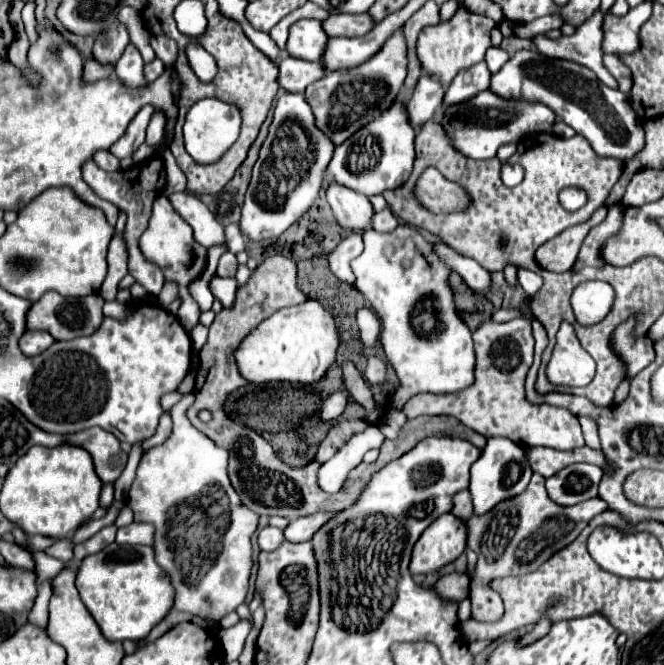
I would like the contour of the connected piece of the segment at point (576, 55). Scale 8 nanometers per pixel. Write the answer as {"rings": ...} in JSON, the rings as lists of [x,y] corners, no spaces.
{"rings":[[[596,10],[582,26],[576,28],[572,36],[562,36],[558,40],[548,40],[546,36],[536,36],[534,44],[544,56],[574,60],[590,68],[606,86],[616,88],[616,80],[602,66],[602,22],[604,12]]]}

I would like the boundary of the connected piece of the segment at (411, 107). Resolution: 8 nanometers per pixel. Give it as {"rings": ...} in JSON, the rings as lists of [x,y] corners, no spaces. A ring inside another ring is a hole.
{"rings":[[[422,74],[412,98],[408,100],[408,116],[410,116],[410,124],[412,126],[420,126],[424,122],[428,122],[436,110],[442,106],[444,100],[444,92],[446,88],[442,86],[442,82],[430,74]]]}

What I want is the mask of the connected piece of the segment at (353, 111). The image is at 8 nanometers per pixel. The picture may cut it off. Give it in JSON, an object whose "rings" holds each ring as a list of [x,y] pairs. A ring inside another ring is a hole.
{"rings":[[[398,28],[392,32],[392,36],[384,42],[384,46],[368,58],[364,64],[350,68],[350,70],[334,70],[314,84],[306,88],[306,100],[312,106],[312,112],[316,116],[318,128],[330,136],[330,140],[338,146],[342,144],[352,132],[358,132],[368,120],[374,120],[380,116],[384,108],[396,100],[406,76],[406,42],[404,32]]]}

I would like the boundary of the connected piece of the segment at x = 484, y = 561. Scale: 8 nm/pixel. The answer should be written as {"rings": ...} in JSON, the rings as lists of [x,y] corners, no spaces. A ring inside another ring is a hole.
{"rings":[[[532,476],[528,488],[524,494],[506,500],[504,504],[498,504],[488,516],[472,516],[468,490],[458,492],[452,498],[452,510],[458,520],[464,522],[468,530],[468,548],[472,548],[478,554],[478,562],[474,572],[470,574],[470,602],[472,602],[472,618],[480,620],[480,612],[474,612],[484,604],[488,608],[490,604],[490,582],[494,578],[504,576],[524,576],[528,572],[534,572],[540,568],[554,552],[562,550],[570,542],[578,538],[578,534],[588,526],[588,522],[602,514],[608,508],[608,504],[602,498],[592,498],[586,502],[580,502],[576,506],[558,506],[548,500],[548,492],[544,488],[542,476]]]}

